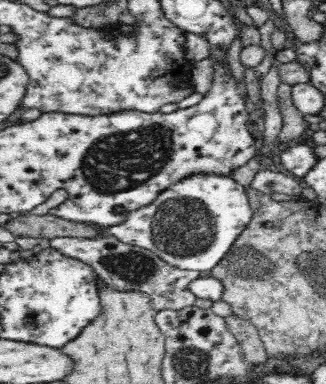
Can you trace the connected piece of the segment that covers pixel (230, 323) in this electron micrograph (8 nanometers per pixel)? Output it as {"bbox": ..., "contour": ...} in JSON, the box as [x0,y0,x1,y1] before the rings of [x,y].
{"bbox":[226,315,268,366],"contour":[[[228,315],[226,318],[227,326],[230,327],[232,334],[239,340],[241,349],[244,351],[244,358],[253,366],[264,364],[268,360],[268,353],[260,338],[259,330],[246,319],[238,315]]]}

